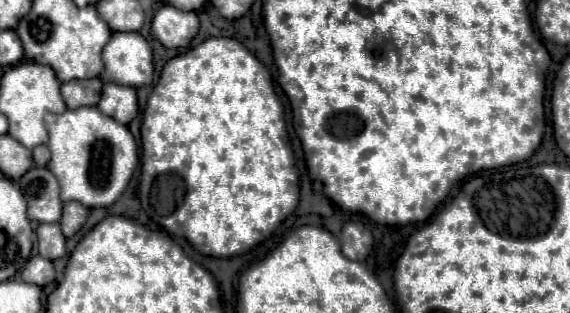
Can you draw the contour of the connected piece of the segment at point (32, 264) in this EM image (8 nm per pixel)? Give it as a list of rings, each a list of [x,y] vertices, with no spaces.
[[[34,255],[28,259],[26,267],[22,269],[22,281],[26,283],[36,283],[36,285],[48,285],[54,281],[54,265],[52,261]]]

